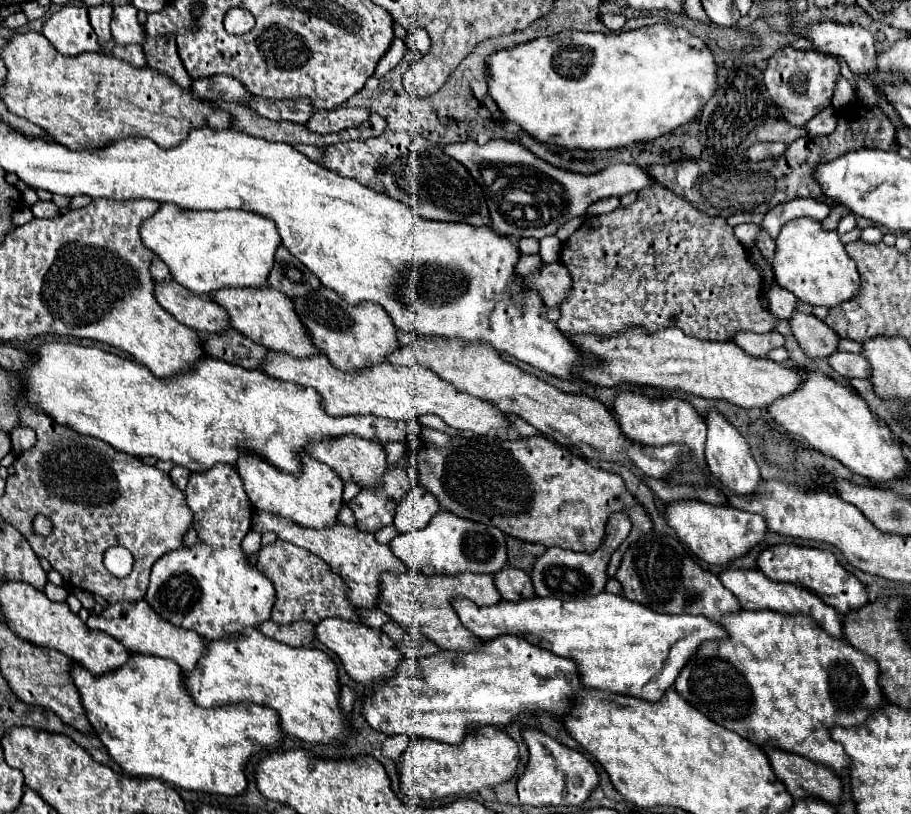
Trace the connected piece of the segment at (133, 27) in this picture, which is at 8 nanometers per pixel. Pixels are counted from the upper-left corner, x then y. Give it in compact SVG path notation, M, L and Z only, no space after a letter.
M115 5L113 7L113 21L111 21L111 35L117 45L143 45L145 31L137 21L137 9L133 5Z

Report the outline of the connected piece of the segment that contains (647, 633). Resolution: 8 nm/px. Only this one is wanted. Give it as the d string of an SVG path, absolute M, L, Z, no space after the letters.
M611 593L567 603L551 597L533 597L521 603L501 601L495 607L479 607L467 599L455 599L453 607L461 623L481 639L517 635L555 655L575 659L585 687L647 701L659 701L673 687L681 669L705 641L727 639L727 631L707 617L661 615Z

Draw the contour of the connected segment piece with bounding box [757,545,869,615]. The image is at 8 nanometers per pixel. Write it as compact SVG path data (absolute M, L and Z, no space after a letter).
M775 545L765 549L757 559L759 569L777 583L793 583L797 587L805 587L811 593L817 593L827 605L835 607L841 615L849 611L857 611L867 605L867 589L865 585L849 571L845 571L831 551L813 549L813 547L797 547L797 545Z

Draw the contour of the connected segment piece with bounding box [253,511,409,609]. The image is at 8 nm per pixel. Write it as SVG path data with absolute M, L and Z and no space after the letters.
M255 513L253 517L253 529L259 533L265 531L277 531L277 535L281 539L287 539L293 545L305 547L311 553L315 553L317 557L321 557L325 563L329 563L329 567L339 573L345 583L349 585L349 599L353 601L353 605L363 607L363 609L379 609L377 601L381 599L381 575L383 573L407 573L409 567L397 559L389 545L381 545L375 541L373 533L367 531L359 531L359 529L351 529L345 525L335 525L333 529L301 529L299 525L289 525L289 521L281 521L277 517L269 517L269 513Z

